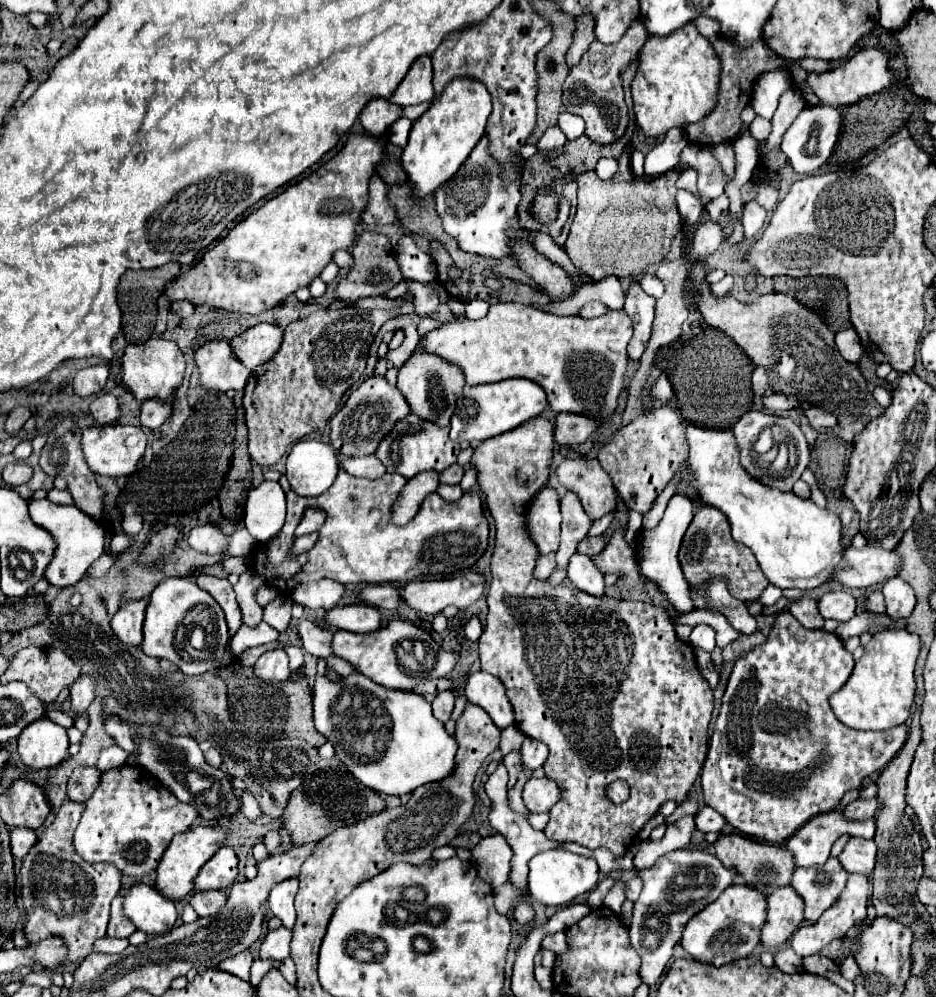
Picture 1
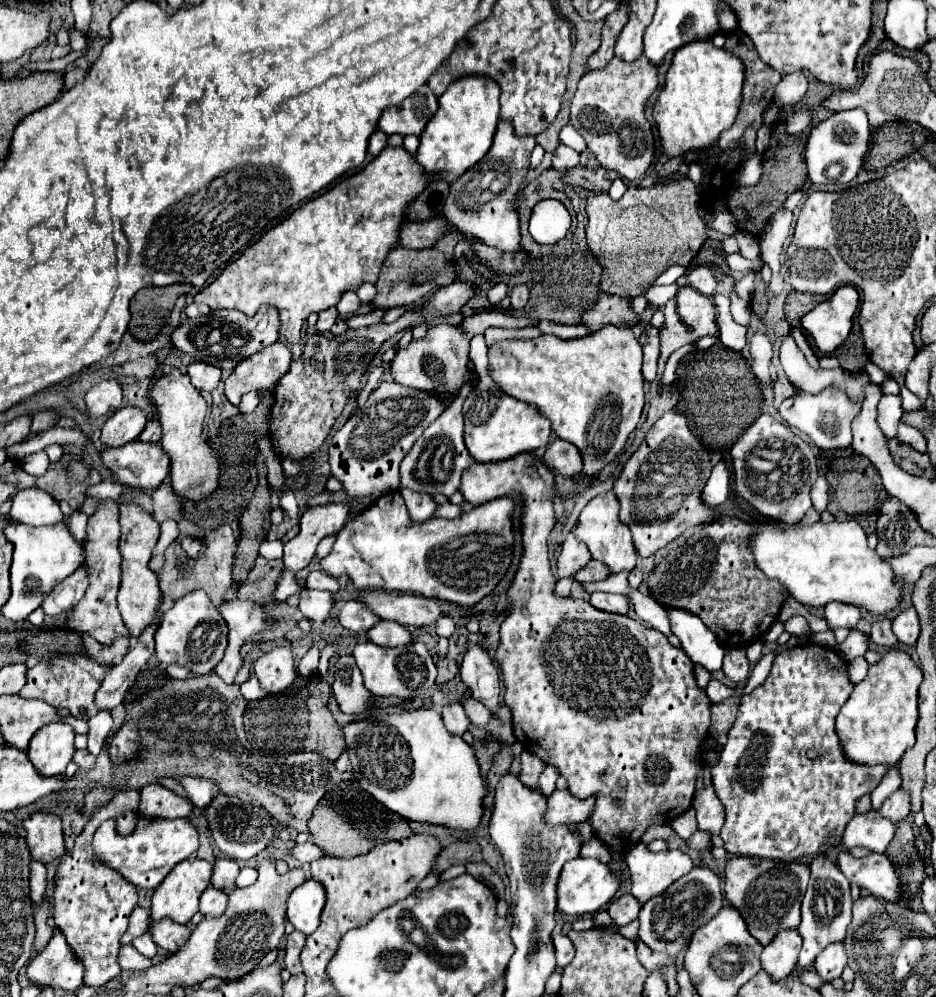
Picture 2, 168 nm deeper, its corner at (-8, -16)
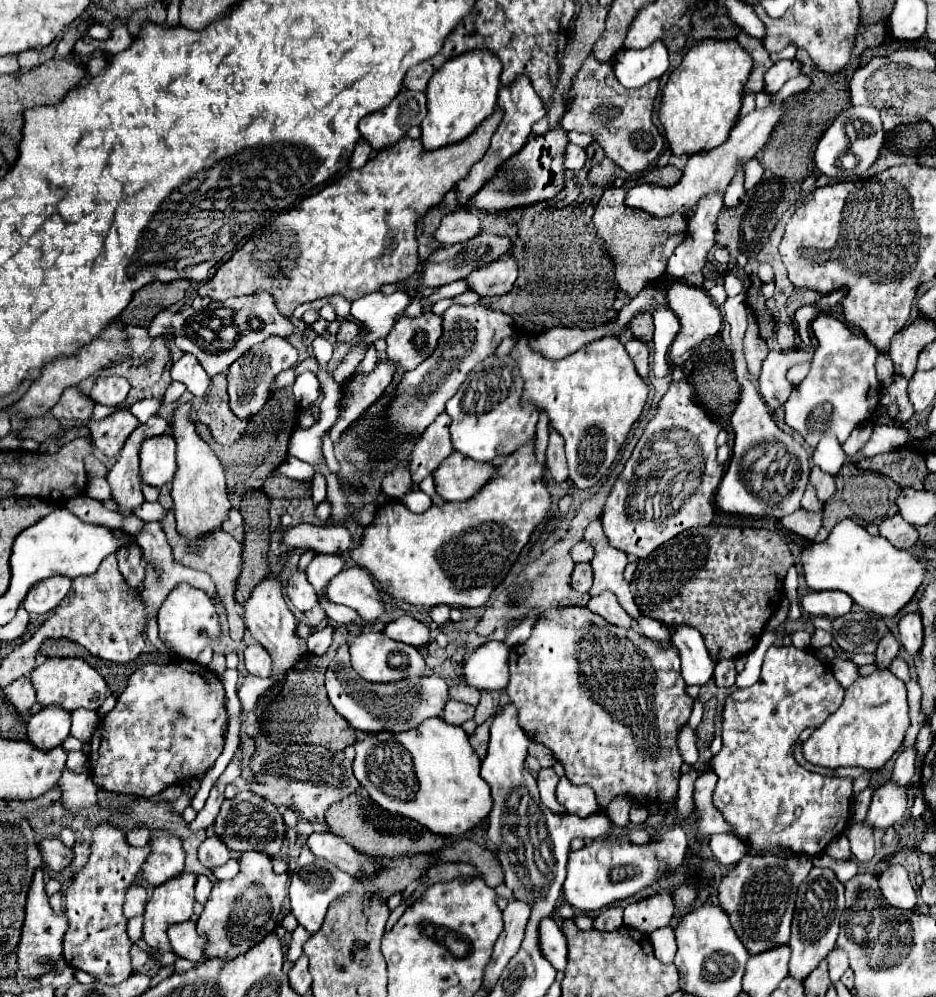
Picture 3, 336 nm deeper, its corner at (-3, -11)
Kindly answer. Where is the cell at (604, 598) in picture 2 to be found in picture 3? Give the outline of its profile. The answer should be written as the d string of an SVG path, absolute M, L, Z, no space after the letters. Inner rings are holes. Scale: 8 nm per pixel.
M604 591L602 595L590 597L588 609L594 611L594 613L598 613L608 623L614 623L618 627L630 627L632 625L630 615L622 609L622 605L618 603L618 597L612 591Z

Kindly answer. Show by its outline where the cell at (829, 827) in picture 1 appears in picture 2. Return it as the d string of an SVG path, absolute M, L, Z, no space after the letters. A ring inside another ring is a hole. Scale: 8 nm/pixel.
M873 810L873 818L869 814L855 814L853 820L847 824L843 840L839 846L829 850L825 856L829 860L837 860L837 852L841 852L843 846L865 846L873 852L885 852L889 842L893 840L897 830L897 824L893 820L883 818L877 810Z

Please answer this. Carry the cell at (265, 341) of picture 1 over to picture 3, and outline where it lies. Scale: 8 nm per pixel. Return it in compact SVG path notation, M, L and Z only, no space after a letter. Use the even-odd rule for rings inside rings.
M270 337L264 343L252 347L250 351L246 351L246 355L242 355L242 359L236 359L234 365L228 367L228 395L230 395L230 409L240 417L240 419L248 419L252 415L256 415L262 405L268 401L268 387L274 381L274 377L280 371L290 369L298 359L298 353L294 351L294 347L282 339L282 337ZM236 391L238 391L238 399L236 399ZM238 401L238 405L236 405Z

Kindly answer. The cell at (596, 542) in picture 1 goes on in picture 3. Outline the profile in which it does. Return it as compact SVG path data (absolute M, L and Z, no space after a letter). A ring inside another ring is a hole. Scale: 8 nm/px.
M580 563L574 567L572 571L572 587L580 593L588 593L590 587L592 587L592 581L594 581L594 573L592 573L592 567L590 563Z

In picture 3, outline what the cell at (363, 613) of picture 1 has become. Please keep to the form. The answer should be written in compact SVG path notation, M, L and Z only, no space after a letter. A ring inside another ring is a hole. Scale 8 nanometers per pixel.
M404 615L404 617L390 621L384 627L384 635L394 639L394 641L402 641L402 643L408 643L408 645L414 645L414 647L422 647L422 645L428 643L430 631L428 631L426 625L422 625L414 617Z

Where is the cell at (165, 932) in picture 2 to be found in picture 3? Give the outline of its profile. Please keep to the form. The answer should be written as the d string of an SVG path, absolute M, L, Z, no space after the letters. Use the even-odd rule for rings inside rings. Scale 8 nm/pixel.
M194 921L174 923L168 927L168 939L172 945L172 951L184 959L200 961L204 951L204 939L196 931Z

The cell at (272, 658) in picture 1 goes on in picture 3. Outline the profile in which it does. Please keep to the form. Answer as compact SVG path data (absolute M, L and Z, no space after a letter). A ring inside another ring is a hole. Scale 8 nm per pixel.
M254 643L254 645L246 647L244 665L246 665L246 671L250 675L256 675L256 677L270 677L272 675L270 653L260 643Z

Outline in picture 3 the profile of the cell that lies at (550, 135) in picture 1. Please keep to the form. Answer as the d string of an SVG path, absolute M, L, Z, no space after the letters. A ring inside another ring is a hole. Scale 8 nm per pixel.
M568 145L564 151L564 165L568 169L582 169L586 161L586 151L578 145Z

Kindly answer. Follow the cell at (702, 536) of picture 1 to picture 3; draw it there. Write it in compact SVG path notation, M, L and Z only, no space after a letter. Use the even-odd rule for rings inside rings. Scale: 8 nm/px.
M706 525L676 535L646 559L640 559L630 589L646 617L658 619L666 625L692 625L702 633L714 661L736 659L738 655L746 655L758 643L768 619L780 607L784 597L784 577L792 565L794 557L790 547L776 531Z

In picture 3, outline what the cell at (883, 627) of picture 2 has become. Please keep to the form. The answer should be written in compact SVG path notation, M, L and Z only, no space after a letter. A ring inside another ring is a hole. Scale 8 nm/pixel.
M888 631L880 643L878 643L878 651L876 651L876 663L878 663L878 669L886 669L890 665L890 661L898 655L898 649L900 649L900 643L894 639L894 635Z

